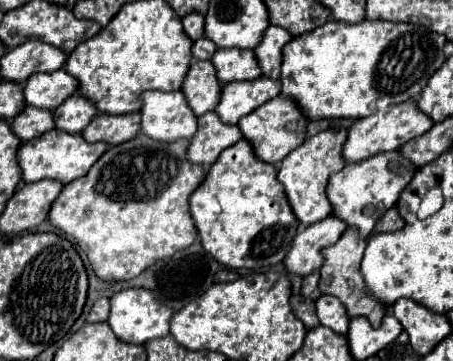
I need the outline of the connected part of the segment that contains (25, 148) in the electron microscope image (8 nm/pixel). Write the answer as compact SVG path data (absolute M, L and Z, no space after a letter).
M53 129L37 139L31 139L21 145L19 149L19 165L23 171L23 181L33 183L41 179L57 179L61 183L69 183L73 179L79 179L81 175L87 175L91 165L101 157L107 149L107 143L87 143L83 141L81 133L73 135L61 129Z

